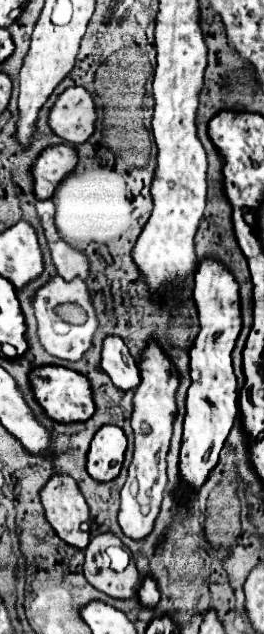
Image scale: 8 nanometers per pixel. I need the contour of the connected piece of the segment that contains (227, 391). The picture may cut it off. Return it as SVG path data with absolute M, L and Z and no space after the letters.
M202 261L194 275L194 303L198 309L200 331L190 347L190 377L192 385L186 397L186 419L184 419L184 437L178 461L178 489L176 503L188 507L190 499L206 483L210 471L218 463L218 453L222 451L226 437L238 415L238 389L232 369L232 349L242 327L240 319L240 297L238 283L232 273L220 261Z

